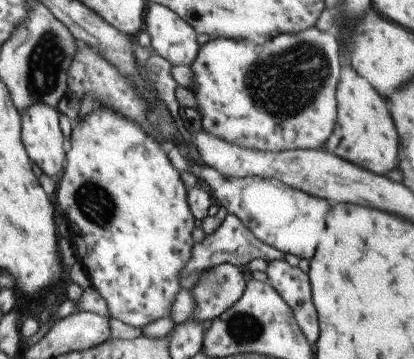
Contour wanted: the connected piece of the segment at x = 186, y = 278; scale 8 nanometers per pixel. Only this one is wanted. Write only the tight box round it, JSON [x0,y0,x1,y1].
[179,214,284,289]

